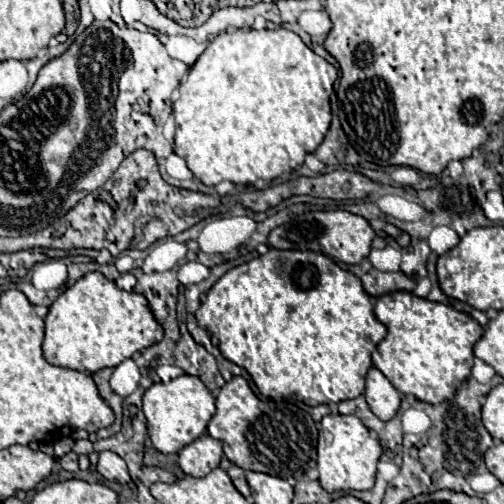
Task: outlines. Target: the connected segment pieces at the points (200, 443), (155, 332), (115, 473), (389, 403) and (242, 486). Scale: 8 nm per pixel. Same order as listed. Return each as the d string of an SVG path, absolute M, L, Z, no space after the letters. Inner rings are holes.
M208 434L194 440L192 444L184 446L178 454L178 464L184 470L184 474L202 478L210 470L218 468L222 460L222 444Z
M88 272L74 286L66 288L50 306L50 312L46 316L46 338L44 338L42 350L44 350L44 358L54 366L64 366L78 372L94 374L102 368L114 368L122 360L132 358L134 352L140 352L160 342L162 336L164 336L164 328L154 318L154 312L150 310L150 304L142 294L120 290L104 274Z
M100 452L96 470L106 478L106 480L116 480L116 482L128 482L128 470L124 460L120 460L120 456L116 456L114 452Z
M370 368L366 374L364 398L370 410L384 422L392 420L400 410L400 392L388 382L388 378L378 368Z
M232 466L232 468L228 470L228 474L230 474L234 486L238 488L238 492L240 492L246 500L250 500L250 488L248 488L248 482L246 482L246 472L244 472L242 468L238 468L238 466Z

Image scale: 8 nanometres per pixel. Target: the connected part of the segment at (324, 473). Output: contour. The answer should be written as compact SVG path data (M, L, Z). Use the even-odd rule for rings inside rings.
M324 416L318 434L318 474L322 488L330 494L338 490L370 490L376 480L376 464L382 452L380 442L370 436L368 428L356 416Z

